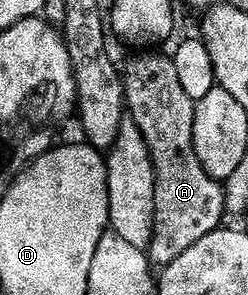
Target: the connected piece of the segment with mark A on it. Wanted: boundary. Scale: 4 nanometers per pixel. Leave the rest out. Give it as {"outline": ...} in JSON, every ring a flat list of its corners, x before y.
{"outline":[[143,52,140,58,135,58,128,64,122,75,125,106,130,119,138,127,155,165,155,231,151,237,149,257,156,267,165,268,180,258,197,240,209,236,224,225,223,218,227,214,226,192,224,183,211,178,209,172,201,164,195,151,195,108,197,102,190,98,182,88,177,68,170,57,163,52]]}

